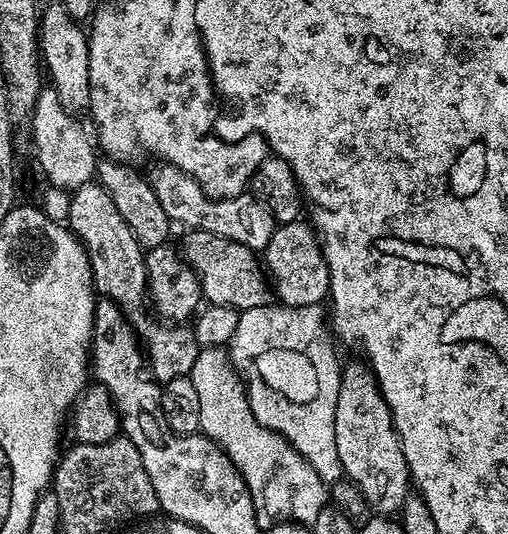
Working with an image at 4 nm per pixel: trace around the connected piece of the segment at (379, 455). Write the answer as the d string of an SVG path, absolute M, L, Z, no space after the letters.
M365 360L345 362L342 365L340 395L336 395L336 451L340 454L343 474L362 492L362 497L378 515L394 515L401 510L412 489L410 468L404 459L404 447L392 419L392 411L380 391L378 381Z

